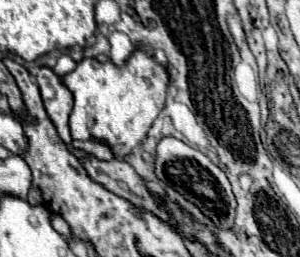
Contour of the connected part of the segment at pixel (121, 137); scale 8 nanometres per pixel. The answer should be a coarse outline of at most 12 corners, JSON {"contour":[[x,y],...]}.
{"contour":[[137,49],[123,67],[83,59],[71,137],[121,159],[161,113],[169,75]]}

